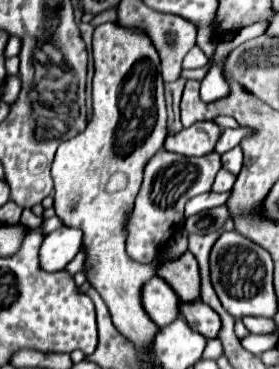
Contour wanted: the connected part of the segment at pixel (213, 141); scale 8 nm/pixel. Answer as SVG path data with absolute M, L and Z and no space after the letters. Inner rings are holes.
M196 122L178 134L166 138L164 148L182 156L206 156L214 150L222 136L222 128L212 122Z

